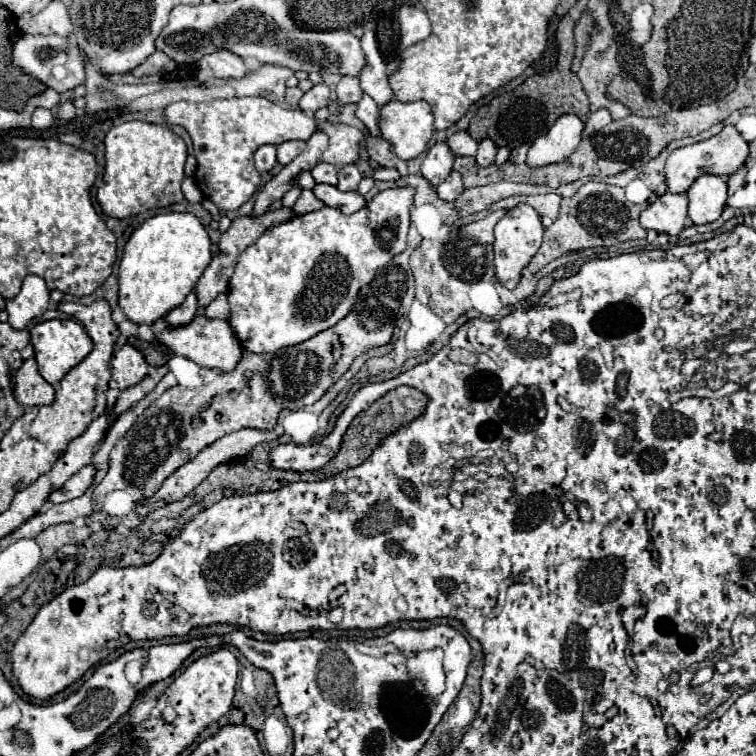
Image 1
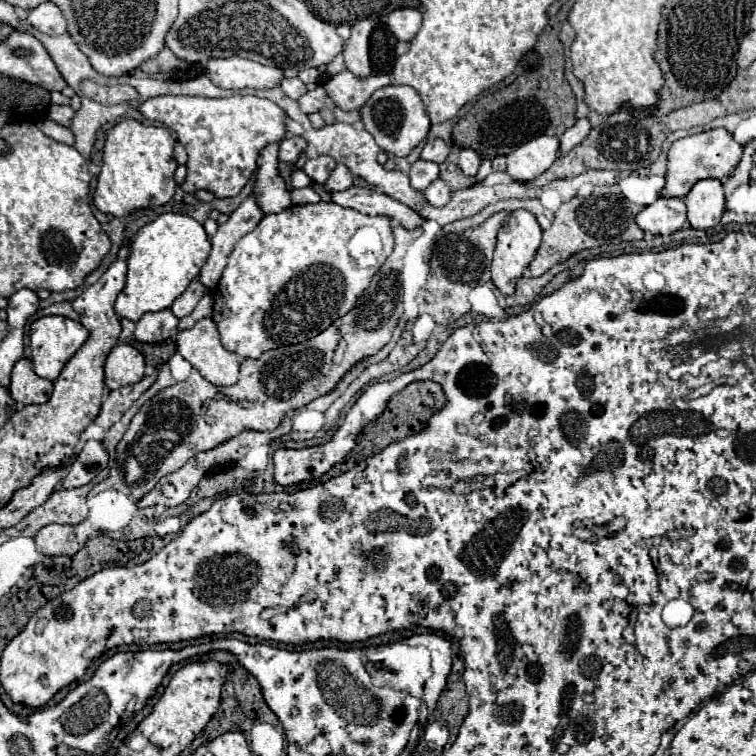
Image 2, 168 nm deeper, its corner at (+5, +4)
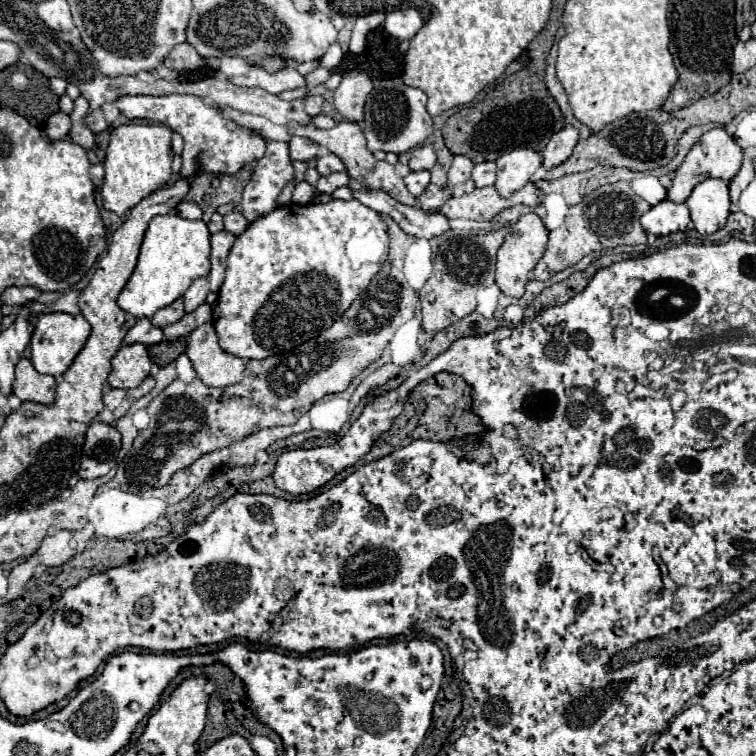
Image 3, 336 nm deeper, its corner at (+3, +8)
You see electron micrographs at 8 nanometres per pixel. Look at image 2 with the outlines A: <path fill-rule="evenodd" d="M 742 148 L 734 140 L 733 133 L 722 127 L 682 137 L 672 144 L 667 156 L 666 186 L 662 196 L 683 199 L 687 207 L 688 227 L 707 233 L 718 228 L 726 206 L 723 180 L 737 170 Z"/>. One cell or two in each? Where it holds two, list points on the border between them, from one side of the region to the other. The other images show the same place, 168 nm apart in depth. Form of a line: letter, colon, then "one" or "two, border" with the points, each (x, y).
A: two, border (722, 180), (711, 177), (700, 179), (684, 198)

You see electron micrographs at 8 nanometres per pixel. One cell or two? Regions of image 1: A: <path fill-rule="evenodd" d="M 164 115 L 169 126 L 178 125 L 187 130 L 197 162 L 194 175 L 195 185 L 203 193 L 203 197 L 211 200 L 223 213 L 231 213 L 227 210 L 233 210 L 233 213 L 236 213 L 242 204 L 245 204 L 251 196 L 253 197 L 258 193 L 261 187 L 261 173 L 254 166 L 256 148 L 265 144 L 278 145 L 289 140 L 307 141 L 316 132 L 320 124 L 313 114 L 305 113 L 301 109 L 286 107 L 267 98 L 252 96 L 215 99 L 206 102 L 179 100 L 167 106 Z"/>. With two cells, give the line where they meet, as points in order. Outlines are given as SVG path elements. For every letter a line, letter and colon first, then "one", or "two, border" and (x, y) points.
A: one

